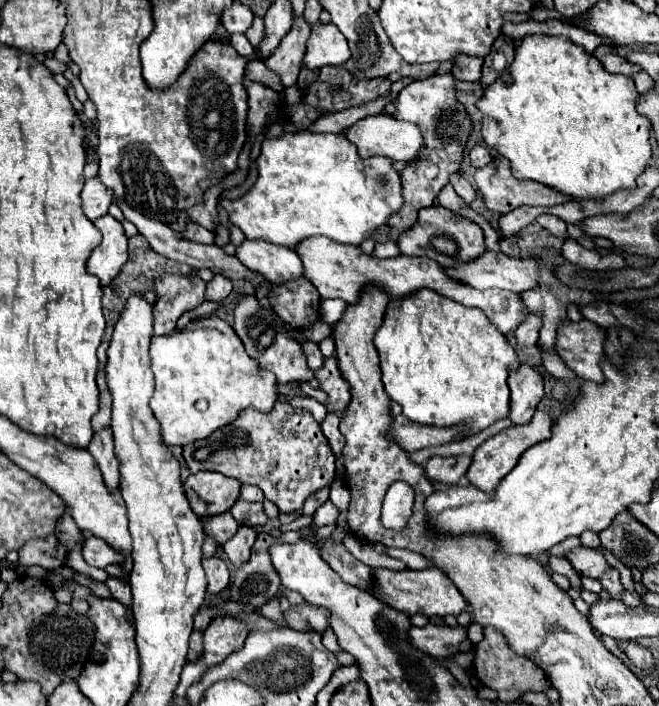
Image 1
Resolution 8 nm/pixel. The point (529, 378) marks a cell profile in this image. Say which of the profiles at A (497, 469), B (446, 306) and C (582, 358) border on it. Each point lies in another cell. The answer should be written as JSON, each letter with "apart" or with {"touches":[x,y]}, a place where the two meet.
{"A":{"touches":[527,422]},"B":{"touches":[509,389]},"C":"apart"}

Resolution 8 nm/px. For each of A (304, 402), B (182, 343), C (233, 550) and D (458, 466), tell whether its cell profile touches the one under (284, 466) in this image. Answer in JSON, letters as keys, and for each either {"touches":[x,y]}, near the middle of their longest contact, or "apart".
{"A":{"touches":[304,409]},"B":{"touches":[232,421]},"C":"apart","D":"apart"}

